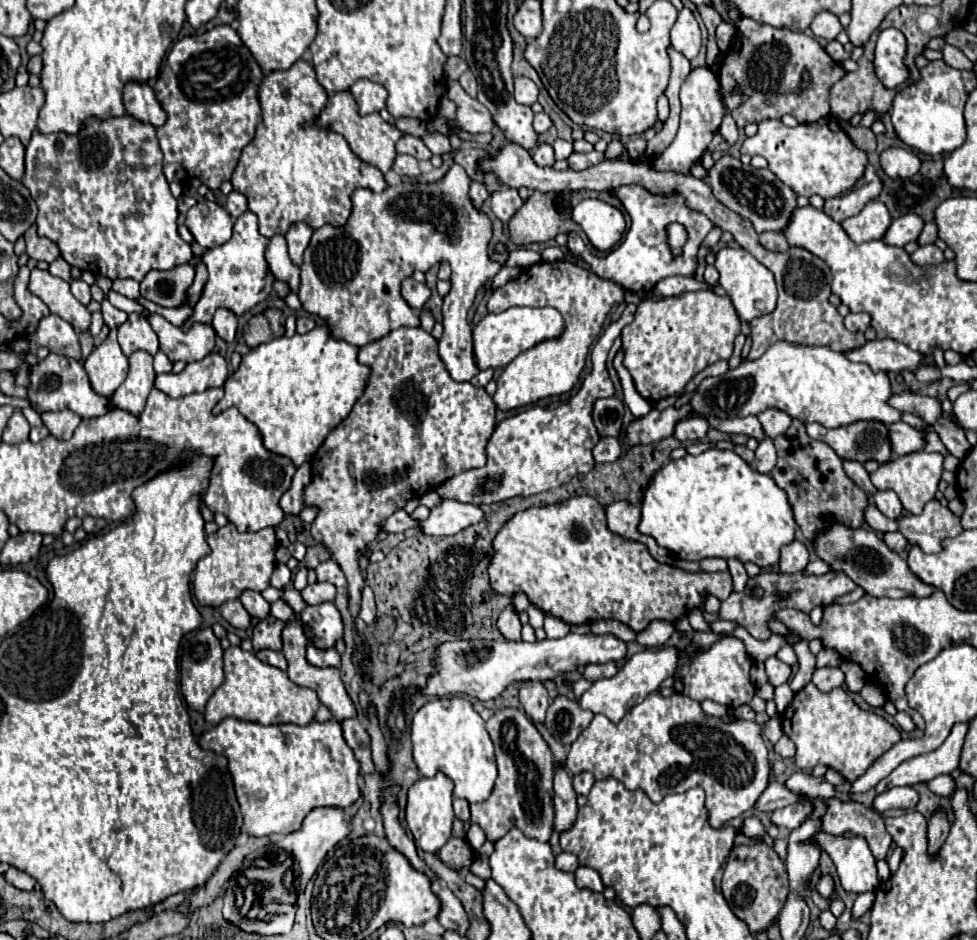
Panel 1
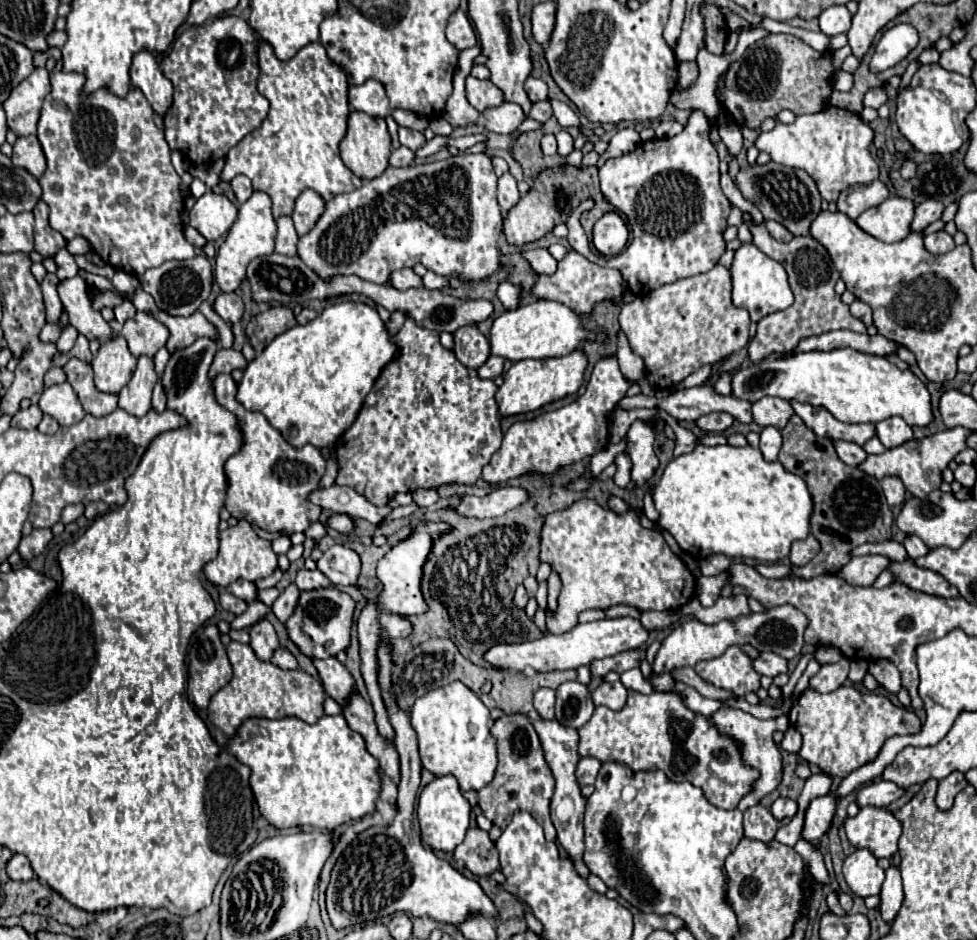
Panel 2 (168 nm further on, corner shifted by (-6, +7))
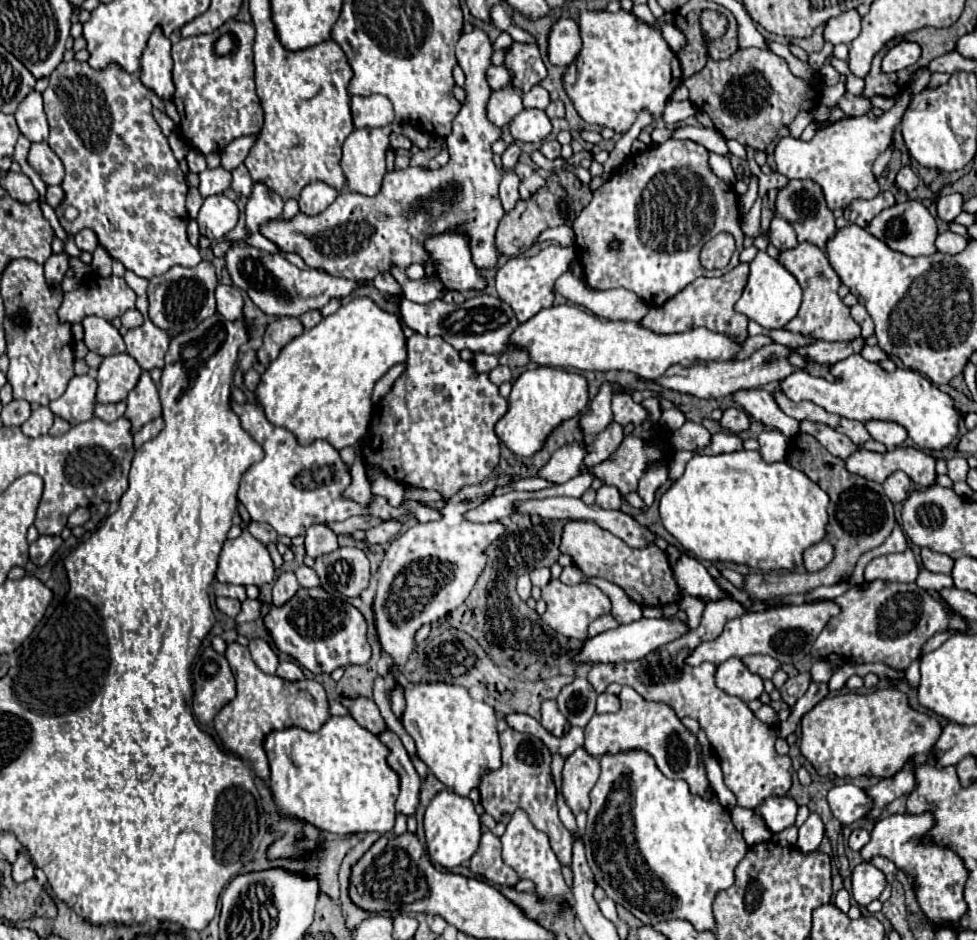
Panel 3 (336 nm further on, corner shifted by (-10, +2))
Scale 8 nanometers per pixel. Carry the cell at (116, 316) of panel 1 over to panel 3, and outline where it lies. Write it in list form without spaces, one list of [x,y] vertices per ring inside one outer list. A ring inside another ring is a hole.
[[[128,310],[128,312],[122,316],[122,326],[126,326],[126,328],[142,326],[142,322],[144,322],[144,316],[142,316],[138,310]]]

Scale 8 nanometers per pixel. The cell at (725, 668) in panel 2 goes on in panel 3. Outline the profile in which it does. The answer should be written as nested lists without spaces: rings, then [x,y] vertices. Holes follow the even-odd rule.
[[[730,658],[718,664],[716,684],[720,690],[730,696],[738,696],[742,702],[756,700],[764,692],[762,678],[758,674],[752,674],[740,658]]]

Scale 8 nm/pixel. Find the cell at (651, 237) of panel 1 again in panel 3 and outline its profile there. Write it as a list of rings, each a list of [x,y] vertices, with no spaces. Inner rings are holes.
[[[670,138],[668,142],[664,142],[664,144],[660,144],[660,146],[656,146],[656,148],[648,148],[648,150],[644,150],[644,152],[640,152],[640,154],[634,154],[634,156],[630,156],[614,174],[612,174],[612,178],[608,180],[608,182],[604,182],[596,192],[594,192],[594,198],[592,198],[592,202],[582,210],[582,214],[574,220],[574,224],[572,224],[572,228],[574,228],[574,234],[576,234],[576,240],[578,240],[578,248],[576,248],[576,254],[578,254],[578,258],[580,258],[580,264],[582,264],[582,268],[584,268],[584,278],[586,278],[586,282],[588,282],[588,286],[592,288],[592,290],[610,290],[610,288],[626,288],[626,290],[632,290],[632,292],[636,292],[648,306],[662,306],[666,300],[670,300],[672,296],[676,296],[680,290],[684,290],[690,282],[694,282],[698,276],[722,276],[722,274],[726,274],[728,270],[730,270],[730,266],[732,266],[732,270],[740,264],[740,260],[738,260],[738,256],[740,256],[740,252],[742,252],[742,242],[744,242],[744,232],[742,232],[742,228],[740,228],[740,210],[738,210],[738,196],[736,196],[736,192],[734,192],[734,188],[732,186],[728,186],[726,182],[722,182],[718,176],[714,176],[712,174],[712,170],[708,168],[708,150],[704,148],[704,146],[700,146],[700,144],[696,144],[696,142],[692,142],[692,140],[674,140],[674,138]],[[598,222],[600,222],[600,226],[598,226]],[[720,232],[730,232],[734,238],[736,238],[736,252],[734,252],[734,258],[732,258],[732,262],[730,262],[730,266],[728,268],[724,268],[724,270],[704,270],[702,268],[702,264],[700,264],[700,260],[698,260],[698,254],[700,254],[700,250],[702,250],[702,246],[710,240],[710,238],[714,238],[716,234],[720,234]],[[612,242],[620,242],[620,248],[612,248],[610,244]]]

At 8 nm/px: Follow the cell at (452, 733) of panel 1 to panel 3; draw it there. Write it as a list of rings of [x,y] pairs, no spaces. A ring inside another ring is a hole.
[[[418,682],[404,688],[406,708],[402,726],[414,738],[420,760],[432,774],[458,796],[468,796],[480,784],[480,778],[500,768],[500,744],[496,732],[494,708],[472,700],[464,686],[446,682]]]

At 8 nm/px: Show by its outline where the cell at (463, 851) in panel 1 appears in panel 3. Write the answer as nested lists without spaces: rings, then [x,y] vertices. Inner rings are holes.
[[[490,830],[482,834],[480,848],[470,860],[470,870],[474,874],[484,876],[486,880],[492,880],[494,884],[506,884],[516,886],[520,882],[518,874],[502,862],[500,856],[500,838],[494,836]]]

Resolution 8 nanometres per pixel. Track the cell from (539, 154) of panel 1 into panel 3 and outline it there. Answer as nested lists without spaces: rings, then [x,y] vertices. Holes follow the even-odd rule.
[[[546,140],[546,142],[542,142],[540,152],[542,152],[548,160],[554,160],[554,158],[560,156],[560,142],[558,142],[558,140]]]

